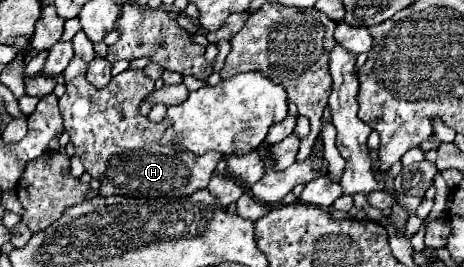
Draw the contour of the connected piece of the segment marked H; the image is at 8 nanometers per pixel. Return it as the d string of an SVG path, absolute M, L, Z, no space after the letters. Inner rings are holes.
M74 56L62 74L66 78L66 94L58 100L58 104L60 104L60 114L64 118L64 130L70 134L70 140L86 172L92 178L100 180L102 196L122 194L122 196L140 196L140 198L176 198L208 186L208 180L220 160L220 154L206 152L204 156L184 156L184 152L176 150L174 146L160 144L170 122L167 118L158 123L152 122L150 118L140 114L142 98L154 88L154 82L148 76L144 76L142 70L122 72L114 76L108 82L108 86L102 90L92 88L92 84L86 80L86 62L80 60L80 56Z

